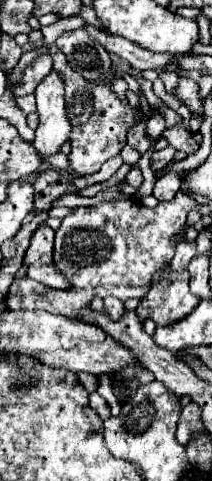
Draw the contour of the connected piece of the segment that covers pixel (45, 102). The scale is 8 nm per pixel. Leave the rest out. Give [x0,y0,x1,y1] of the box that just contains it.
[33,71,71,165]

